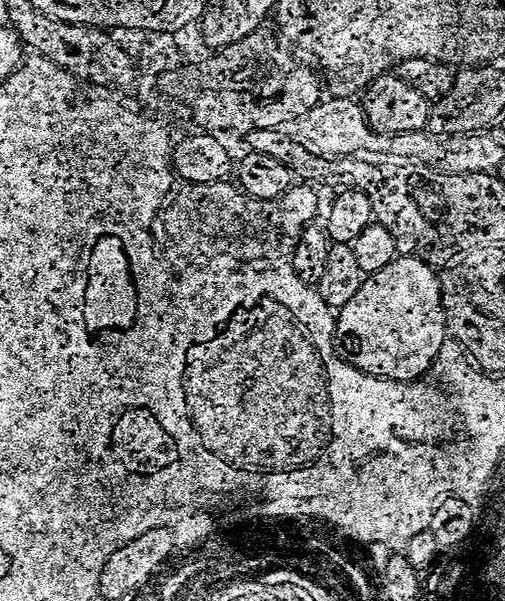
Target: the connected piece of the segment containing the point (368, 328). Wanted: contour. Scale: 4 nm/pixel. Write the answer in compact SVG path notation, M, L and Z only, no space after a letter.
M398 257L381 272L366 278L353 300L340 308L337 315L337 335L333 339L337 354L352 367L371 377L390 379L396 383L415 383L418 379L424 379L445 342L447 324L445 306L441 303L441 280L438 272L429 264L408 257Z

